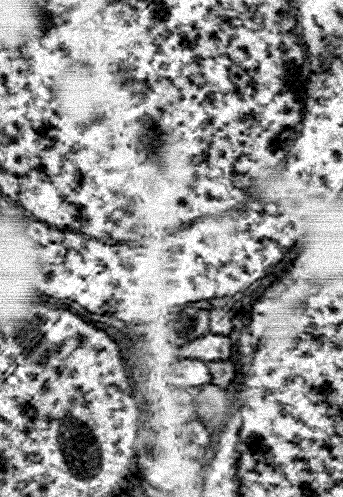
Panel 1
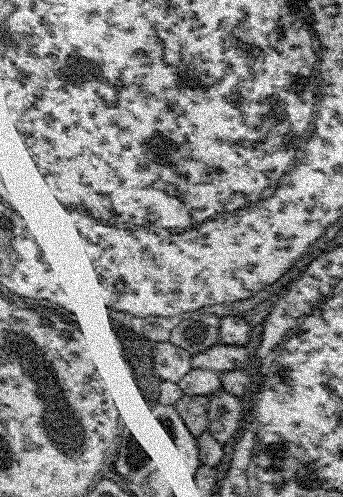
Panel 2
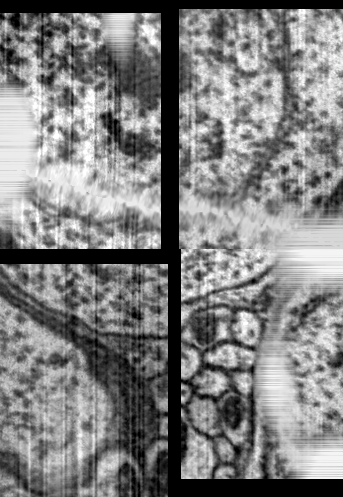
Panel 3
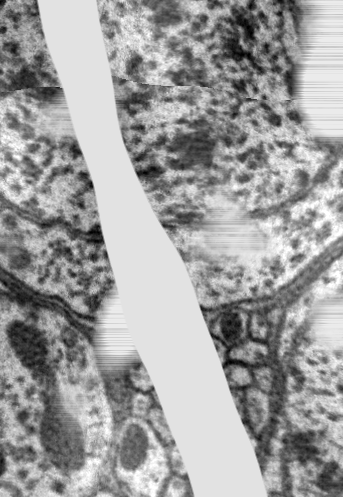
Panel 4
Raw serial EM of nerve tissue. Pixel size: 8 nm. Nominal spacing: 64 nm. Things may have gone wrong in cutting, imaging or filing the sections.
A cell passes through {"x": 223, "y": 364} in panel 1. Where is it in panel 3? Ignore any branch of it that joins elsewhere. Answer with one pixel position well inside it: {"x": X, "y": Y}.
{"x": 244, "y": 382}

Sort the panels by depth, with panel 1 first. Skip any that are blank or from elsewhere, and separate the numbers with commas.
1, 4, 2, 3

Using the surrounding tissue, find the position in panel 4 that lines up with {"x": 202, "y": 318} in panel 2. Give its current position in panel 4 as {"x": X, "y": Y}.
{"x": 236, "y": 314}

